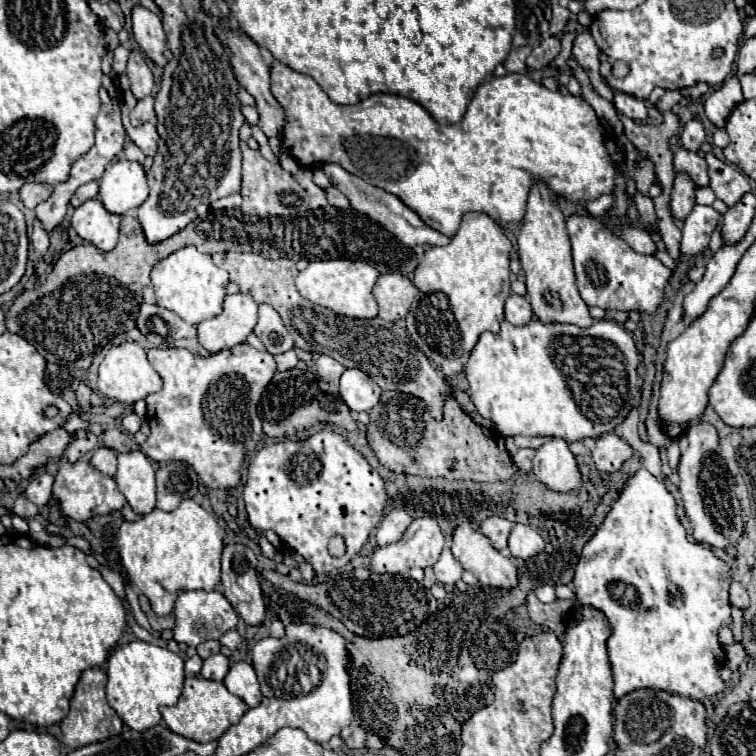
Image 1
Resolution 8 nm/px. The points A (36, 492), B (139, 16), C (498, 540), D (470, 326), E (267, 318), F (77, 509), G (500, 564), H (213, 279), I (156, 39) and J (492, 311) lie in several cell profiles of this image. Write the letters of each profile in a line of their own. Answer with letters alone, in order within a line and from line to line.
A
B I
C
D J
E
F
G
H

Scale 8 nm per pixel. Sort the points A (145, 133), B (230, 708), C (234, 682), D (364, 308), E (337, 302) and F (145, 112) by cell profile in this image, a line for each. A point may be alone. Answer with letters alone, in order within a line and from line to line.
A
B
C
D E
F

